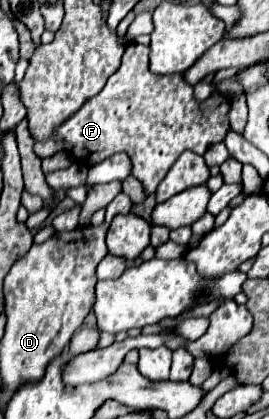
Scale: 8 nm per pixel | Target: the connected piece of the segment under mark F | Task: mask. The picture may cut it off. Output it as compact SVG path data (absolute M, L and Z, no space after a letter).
M131 42L125 50L121 68L107 80L105 88L65 120L49 140L39 142L33 138L33 150L41 160L57 152L69 152L85 166L95 166L111 154L125 152L133 166L131 176L143 184L145 196L149 196L181 152L191 150L203 156L213 144L225 140L231 130L229 108L229 98L223 94L213 94L197 102L193 98L193 86L185 82L183 74L153 74L149 70L149 46Z

